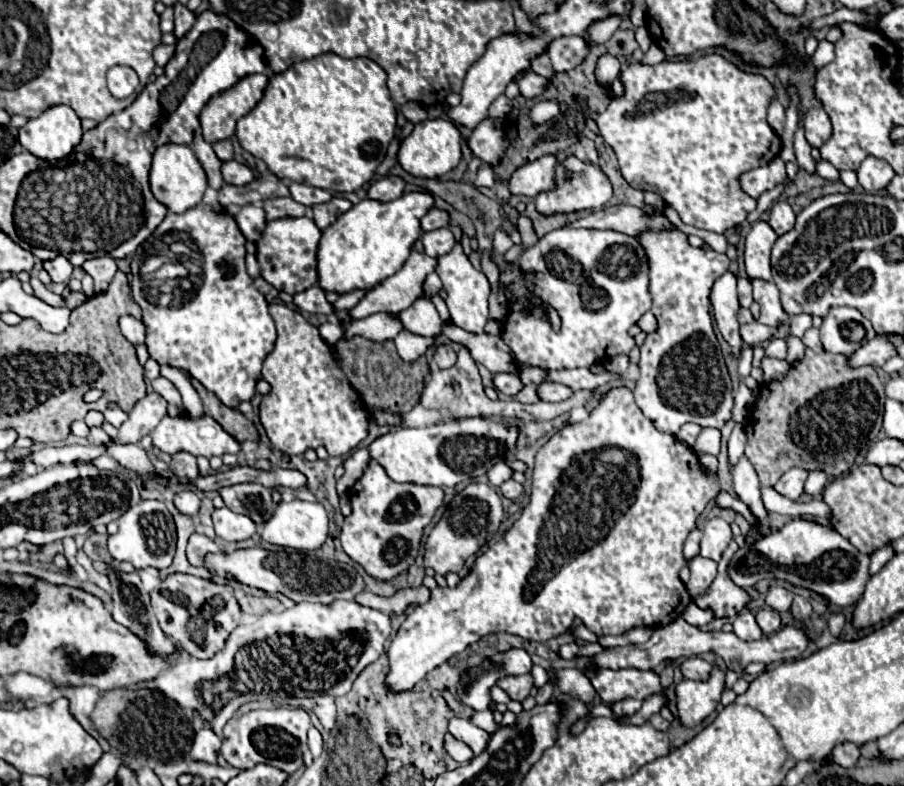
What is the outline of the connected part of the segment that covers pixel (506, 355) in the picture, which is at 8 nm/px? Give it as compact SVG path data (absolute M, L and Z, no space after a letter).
M445 324L443 336L469 348L471 356L479 364L487 366L491 372L507 372L507 374L519 374L521 372L521 364L517 364L517 358L513 356L511 348L499 336L467 334L463 328L459 328L455 324Z

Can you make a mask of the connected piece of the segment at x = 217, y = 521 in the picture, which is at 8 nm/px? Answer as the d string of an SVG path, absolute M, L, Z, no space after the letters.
M229 508L215 510L213 524L215 524L215 534L227 542L241 542L257 532L257 526L251 522L251 518L235 514Z

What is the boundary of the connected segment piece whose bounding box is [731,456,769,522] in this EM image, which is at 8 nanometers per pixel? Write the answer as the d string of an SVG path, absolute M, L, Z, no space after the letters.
M743 456L739 460L739 464L731 470L733 474L733 484L735 484L735 492L737 496L747 504L747 508L751 510L751 514L755 518L759 518L759 522L767 520L769 512L761 500L761 492L759 492L759 478L753 470L753 466L747 462L747 458Z

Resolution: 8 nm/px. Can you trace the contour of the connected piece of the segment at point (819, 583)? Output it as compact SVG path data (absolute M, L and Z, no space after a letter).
M791 520L781 530L757 540L753 546L739 548L729 562L729 578L751 588L759 580L787 580L795 586L815 590L835 606L855 604L869 580L869 556L861 554L839 532L807 520Z

